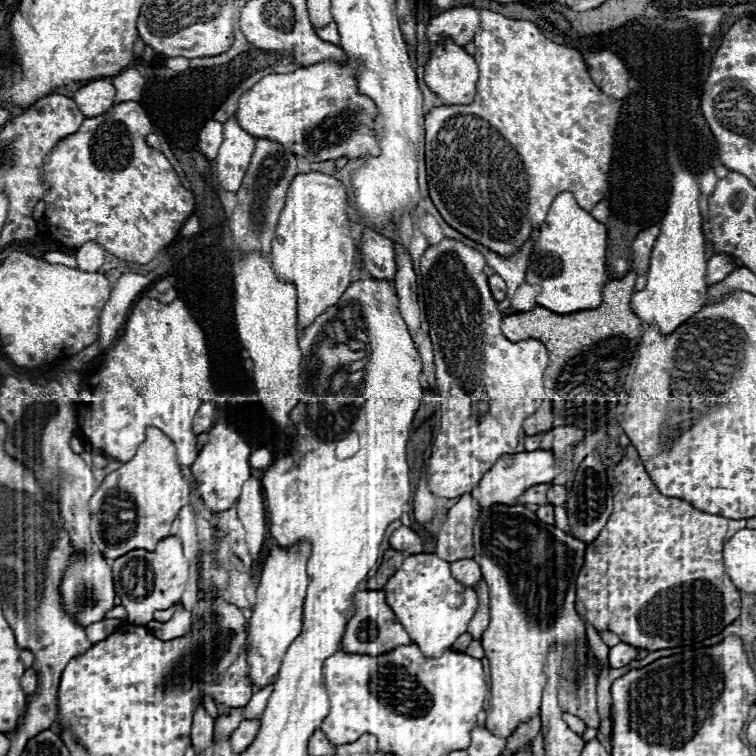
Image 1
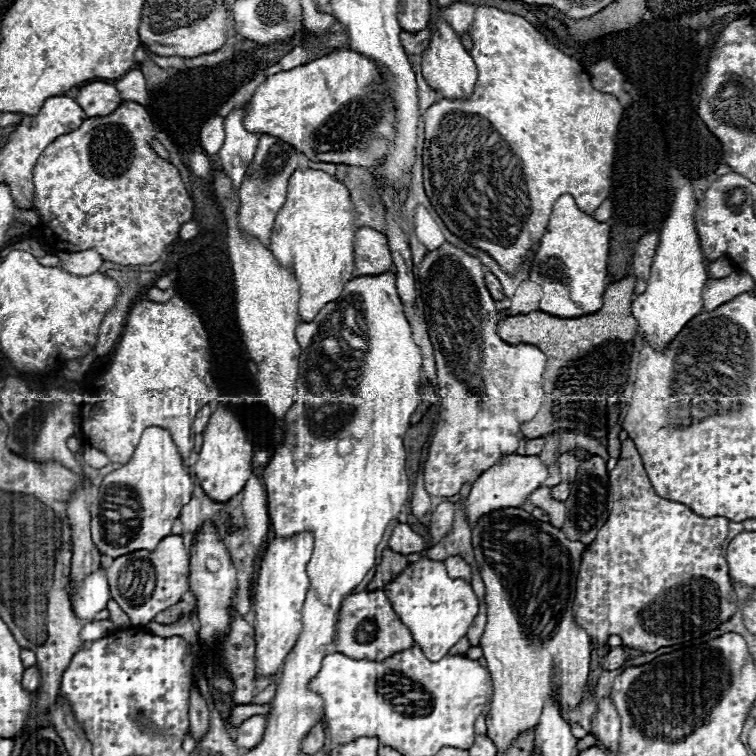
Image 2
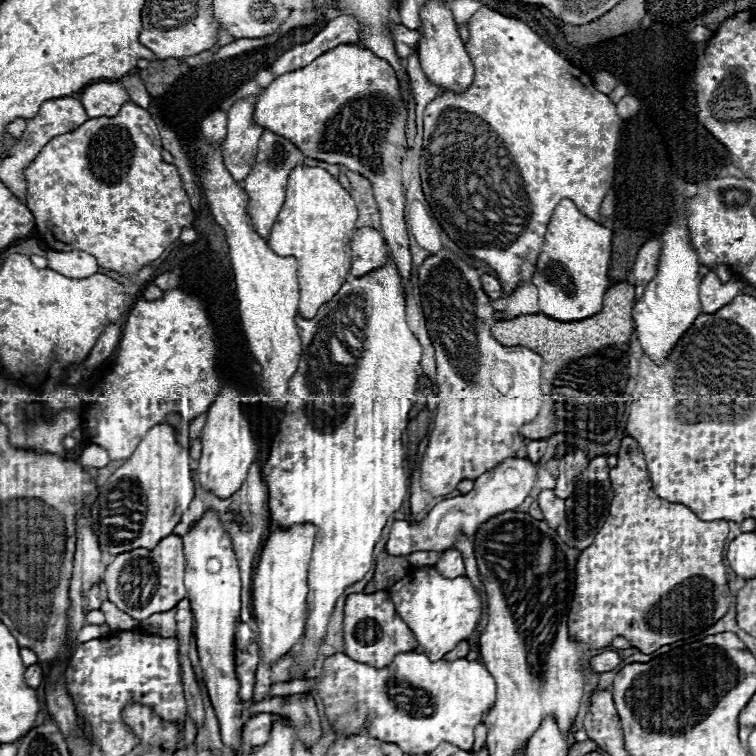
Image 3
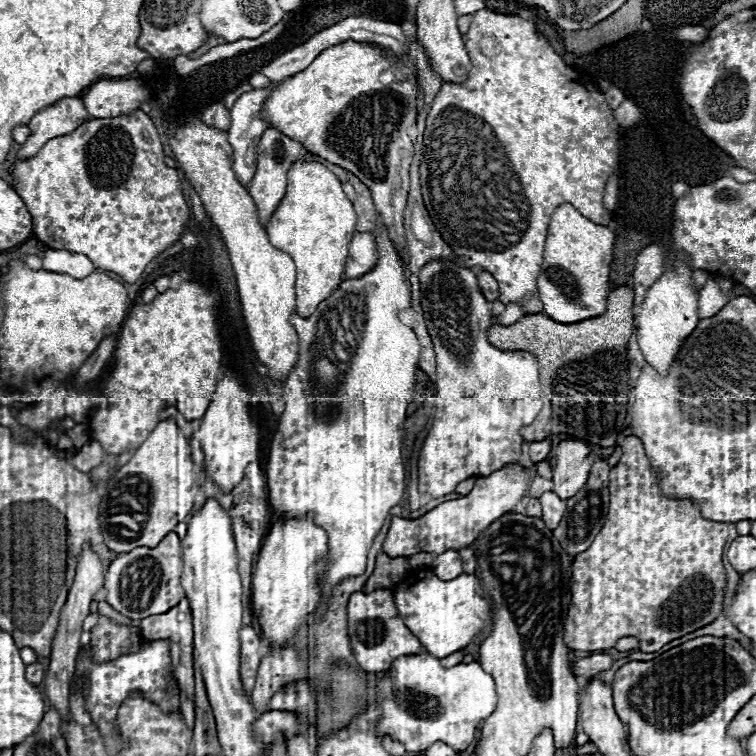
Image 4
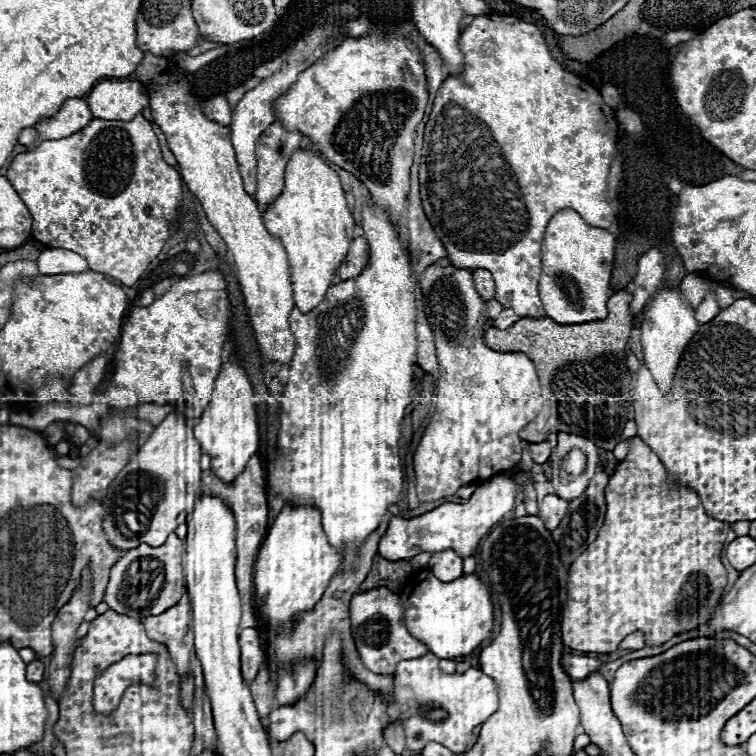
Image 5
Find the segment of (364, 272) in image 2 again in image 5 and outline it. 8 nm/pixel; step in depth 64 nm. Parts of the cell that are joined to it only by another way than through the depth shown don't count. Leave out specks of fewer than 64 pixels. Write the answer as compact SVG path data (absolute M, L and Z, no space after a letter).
M362 236L354 238L352 244L350 244L350 250L348 250L348 254L346 254L346 260L344 260L342 266L338 268L338 276L340 276L342 280L348 280L348 278L358 276L358 274L366 268L368 258L370 258L370 252L368 252L368 242L366 242L366 238L362 238Z

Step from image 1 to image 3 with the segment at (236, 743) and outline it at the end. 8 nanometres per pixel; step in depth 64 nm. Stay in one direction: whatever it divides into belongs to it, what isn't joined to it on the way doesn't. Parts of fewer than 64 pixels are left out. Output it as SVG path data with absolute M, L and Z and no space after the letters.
M256 714L256 716L252 716L244 724L244 730L242 730L244 744L248 744L248 746L262 746L268 740L272 722L278 720L278 718L280 718L278 714L276 716L274 714Z

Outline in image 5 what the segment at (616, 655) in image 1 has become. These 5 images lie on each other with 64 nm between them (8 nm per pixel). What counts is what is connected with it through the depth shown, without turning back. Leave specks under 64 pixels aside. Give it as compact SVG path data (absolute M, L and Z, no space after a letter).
M564 656L564 670L568 670L568 676L572 680L582 680L590 676L592 672L598 672L602 668L600 658L588 658L588 656Z

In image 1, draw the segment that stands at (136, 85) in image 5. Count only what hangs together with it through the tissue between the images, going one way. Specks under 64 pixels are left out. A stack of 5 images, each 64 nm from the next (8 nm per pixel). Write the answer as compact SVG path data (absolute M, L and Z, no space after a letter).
M94 80L82 86L74 94L74 100L86 116L98 116L98 114L104 114L110 106L114 106L114 96L116 96L116 90L112 82Z

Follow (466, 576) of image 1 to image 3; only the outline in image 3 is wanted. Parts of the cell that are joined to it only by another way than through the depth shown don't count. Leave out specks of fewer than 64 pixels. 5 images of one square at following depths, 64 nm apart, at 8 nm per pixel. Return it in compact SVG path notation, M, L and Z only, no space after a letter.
M446 550L446 552L442 554L442 558L436 562L436 568L438 568L440 574L444 574L446 578L466 576L462 556L460 556L456 550Z

